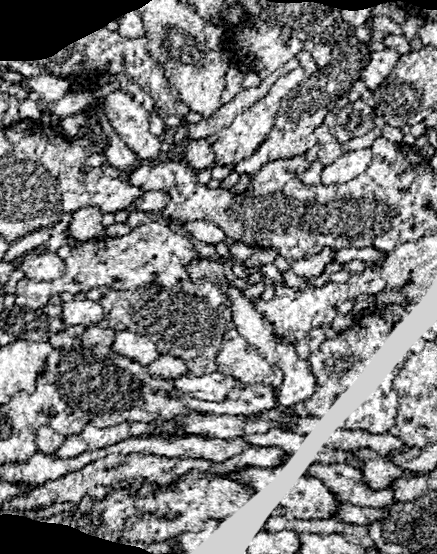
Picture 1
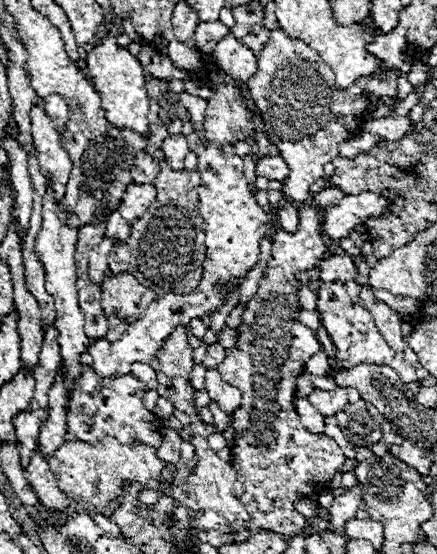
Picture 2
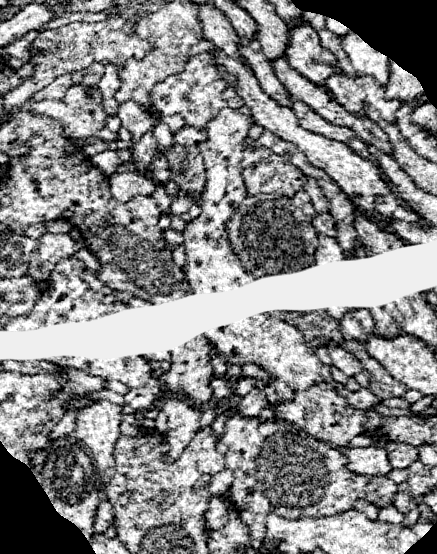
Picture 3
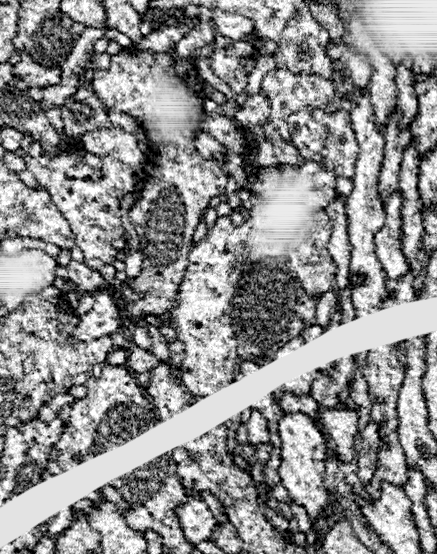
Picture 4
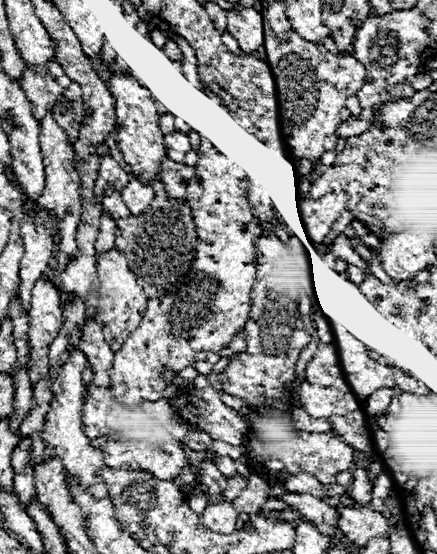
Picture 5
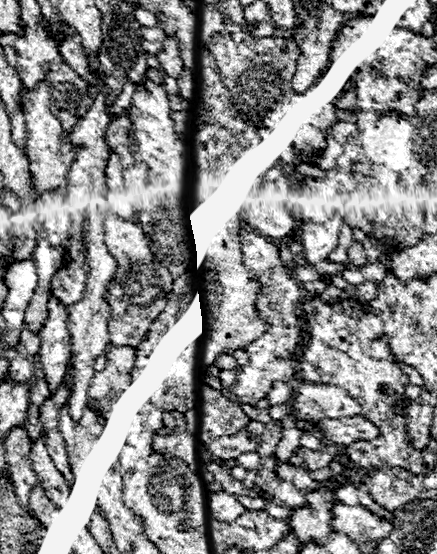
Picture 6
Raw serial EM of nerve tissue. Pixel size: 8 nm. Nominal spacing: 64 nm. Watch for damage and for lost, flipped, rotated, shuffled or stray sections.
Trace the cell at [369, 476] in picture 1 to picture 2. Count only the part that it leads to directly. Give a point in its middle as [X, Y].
[27, 424]

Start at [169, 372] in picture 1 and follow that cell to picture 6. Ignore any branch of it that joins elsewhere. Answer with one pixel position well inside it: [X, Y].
[114, 170]

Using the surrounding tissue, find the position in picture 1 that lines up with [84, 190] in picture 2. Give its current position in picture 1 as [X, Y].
[119, 400]

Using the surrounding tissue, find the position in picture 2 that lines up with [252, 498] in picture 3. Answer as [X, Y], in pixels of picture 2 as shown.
[342, 111]

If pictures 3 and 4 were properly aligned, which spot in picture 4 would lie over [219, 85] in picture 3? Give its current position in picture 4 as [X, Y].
[346, 148]

